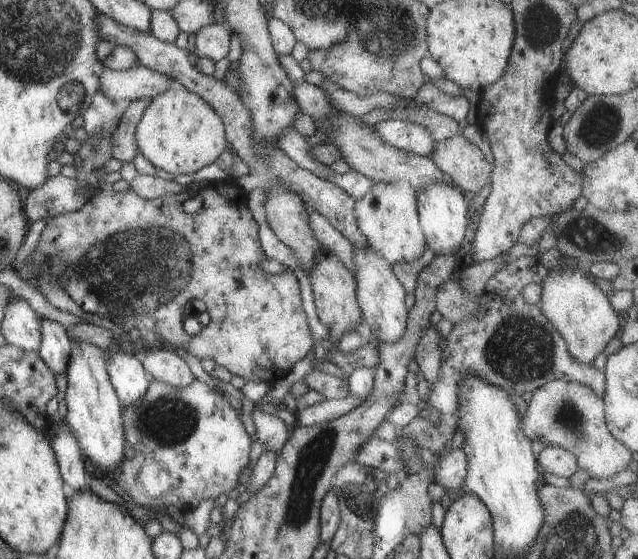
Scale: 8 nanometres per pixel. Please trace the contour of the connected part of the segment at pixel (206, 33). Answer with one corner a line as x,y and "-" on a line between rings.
225,24
203,26
196,34
195,56
217,63
227,57
232,34

